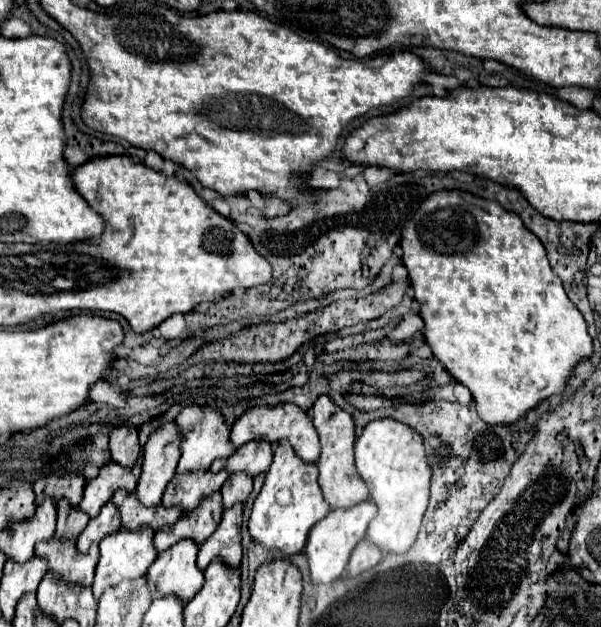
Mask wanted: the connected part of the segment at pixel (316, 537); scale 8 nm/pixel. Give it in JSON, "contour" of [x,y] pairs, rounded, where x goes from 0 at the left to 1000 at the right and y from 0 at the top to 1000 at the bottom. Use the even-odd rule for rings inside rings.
{"contour":[[[604,799],[591,805],[587,812],[557,812],[547,815],[541,828],[534,828],[511,856],[507,869],[507,885],[514,892],[514,914],[517,914],[517,930],[521,933],[551,933],[561,927],[577,904],[581,885],[591,876],[591,869],[607,856],[614,831],[624,825],[627,809],[617,799]]]}

